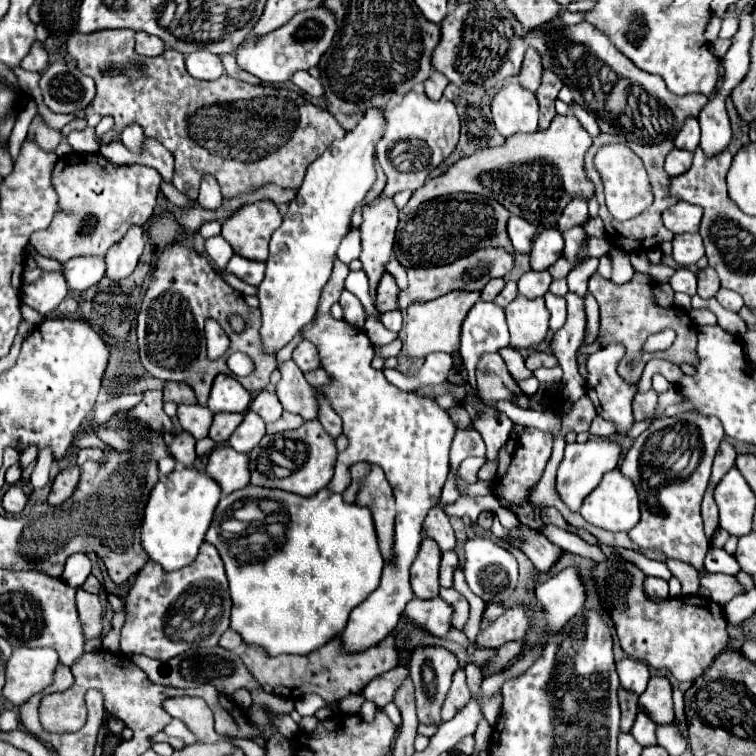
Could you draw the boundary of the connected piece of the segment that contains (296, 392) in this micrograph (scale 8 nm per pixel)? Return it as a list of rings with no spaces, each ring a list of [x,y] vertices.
[[[292,360],[280,362],[278,370],[282,380],[276,384],[276,394],[286,412],[300,414],[304,420],[312,420],[318,416],[318,404],[314,398],[314,388],[306,382],[304,374]]]

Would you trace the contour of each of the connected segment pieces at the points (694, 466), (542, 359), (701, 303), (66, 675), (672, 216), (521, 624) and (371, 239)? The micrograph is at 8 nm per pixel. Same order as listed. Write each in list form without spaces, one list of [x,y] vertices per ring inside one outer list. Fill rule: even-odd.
[[[682,412],[680,416],[662,416],[642,432],[620,466],[628,476],[642,504],[642,518],[630,530],[630,540],[642,550],[660,550],[668,558],[692,564],[704,570],[704,556],[710,548],[700,518],[700,502],[710,482],[712,460],[718,444],[724,438],[716,416],[696,416]]]
[[[534,352],[532,356],[528,356],[526,358],[526,366],[528,368],[542,368],[542,366],[546,366],[546,368],[554,368],[554,356],[550,354],[550,352]]]
[[[694,296],[692,298],[692,308],[708,308],[708,310],[712,310],[716,314],[716,318],[718,318],[718,326],[722,326],[726,332],[730,332],[730,334],[734,334],[738,338],[746,334],[746,322],[738,314],[722,308],[714,298],[704,300],[700,296]]]
[[[58,664],[58,668],[56,668],[56,672],[54,672],[54,684],[52,684],[52,686],[48,686],[48,688],[44,690],[44,694],[60,692],[60,684],[70,684],[70,682],[74,682],[74,676],[72,676],[70,668],[68,668],[68,666]]]
[[[676,202],[672,208],[662,212],[664,226],[674,234],[698,232],[700,220],[702,220],[702,208],[688,202]]]
[[[522,606],[506,610],[482,634],[478,634],[476,642],[478,642],[478,646],[500,648],[502,644],[506,644],[510,640],[522,640],[528,630],[528,624],[530,624],[530,620],[528,620],[528,614]]]
[[[390,198],[378,200],[372,206],[364,206],[364,222],[360,226],[362,234],[360,262],[364,264],[364,272],[370,282],[372,300],[376,298],[376,288],[384,274],[384,266],[386,262],[392,260],[398,216],[400,212]]]

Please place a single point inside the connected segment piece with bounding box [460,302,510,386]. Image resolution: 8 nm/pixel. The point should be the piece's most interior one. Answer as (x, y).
(484, 330)

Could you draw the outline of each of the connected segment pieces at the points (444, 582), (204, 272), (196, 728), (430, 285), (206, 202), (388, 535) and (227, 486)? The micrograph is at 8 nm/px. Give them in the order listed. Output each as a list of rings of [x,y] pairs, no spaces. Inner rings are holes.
[[[442,552],[442,562],[440,562],[440,586],[450,588],[452,586],[452,576],[458,566],[458,556],[456,552]]]
[[[174,244],[170,248],[166,248],[160,258],[158,258],[158,264],[156,264],[156,270],[154,270],[154,278],[144,294],[144,300],[142,300],[142,306],[140,306],[140,312],[138,312],[138,346],[140,346],[140,362],[144,364],[144,368],[150,372],[150,376],[154,378],[160,378],[160,380],[174,380],[174,382],[184,382],[188,386],[192,386],[192,390],[196,392],[196,400],[200,406],[206,406],[206,400],[208,400],[208,394],[210,394],[210,386],[212,386],[212,380],[216,378],[216,374],[224,372],[224,374],[232,374],[230,368],[226,366],[226,356],[218,358],[218,360],[208,360],[206,358],[206,338],[204,338],[204,322],[206,318],[214,318],[220,322],[220,326],[226,330],[226,334],[230,336],[230,350],[228,354],[232,352],[244,352],[248,354],[254,364],[256,364],[256,370],[246,376],[246,378],[238,378],[240,384],[250,392],[250,394],[256,394],[258,390],[264,390],[270,382],[270,374],[272,370],[276,368],[276,354],[272,356],[264,356],[264,348],[260,348],[260,324],[262,324],[262,314],[258,308],[252,308],[244,302],[244,296],[234,290],[230,284],[226,284],[226,280],[222,280],[222,276],[214,270],[214,266],[210,264],[210,260],[206,256],[200,256],[196,250],[188,250],[186,246],[180,246],[180,244]],[[238,314],[244,318],[246,326],[242,332],[234,332],[232,326],[230,326],[230,318]]]
[[[176,696],[176,698],[168,698],[164,702],[164,710],[182,720],[188,730],[194,732],[194,736],[198,738],[198,742],[204,742],[200,736],[208,736],[208,742],[214,742],[212,736],[218,736],[214,732],[214,720],[212,720],[212,710],[208,708],[208,704],[202,698],[196,696]]]
[[[484,248],[476,250],[474,254],[460,258],[446,266],[436,268],[408,268],[408,290],[400,292],[400,308],[406,308],[410,302],[426,302],[438,296],[444,296],[454,290],[482,290],[488,280],[502,278],[510,272],[514,264],[514,256],[504,252],[502,248]]]
[[[204,176],[200,184],[200,196],[196,200],[204,210],[216,210],[222,206],[222,194],[220,186],[212,176]]]
[[[372,466],[370,474],[364,478],[356,504],[370,508],[382,558],[386,564],[392,564],[392,536],[394,536],[396,502],[394,502],[388,480],[384,478],[384,472],[380,472],[378,466]]]
[[[216,446],[208,458],[206,474],[220,484],[222,494],[246,488],[250,482],[248,454],[240,454],[230,446]]]

